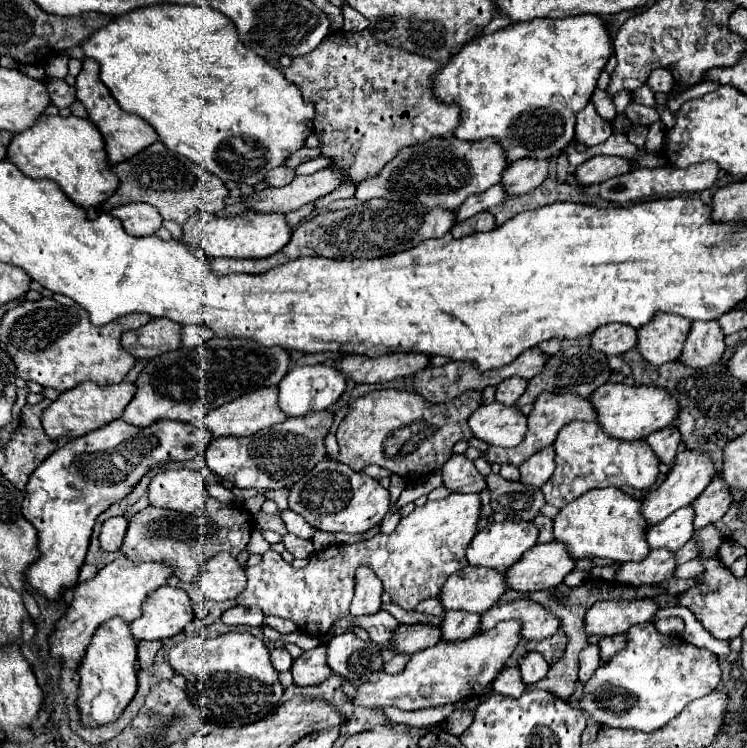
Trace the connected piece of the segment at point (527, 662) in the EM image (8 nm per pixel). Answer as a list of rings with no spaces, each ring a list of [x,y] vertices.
[[[527,652],[527,656],[521,660],[519,664],[521,670],[521,678],[525,684],[537,684],[541,678],[545,678],[549,664],[545,662],[545,658],[539,652]]]

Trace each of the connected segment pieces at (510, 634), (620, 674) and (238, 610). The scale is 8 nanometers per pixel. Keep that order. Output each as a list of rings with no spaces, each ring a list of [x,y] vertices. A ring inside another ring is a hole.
[[[507,620],[499,622],[487,632],[479,632],[467,640],[455,642],[437,642],[431,648],[419,650],[411,654],[405,670],[391,676],[391,674],[377,674],[365,682],[357,684],[357,694],[351,698],[355,706],[361,708],[381,708],[381,706],[395,706],[399,710],[421,710],[431,706],[453,704],[463,698],[481,696],[485,688],[493,682],[493,678],[503,670],[507,658],[513,654],[521,640],[521,622]]]
[[[647,622],[647,624],[631,626],[627,632],[627,646],[621,652],[617,652],[617,656],[613,656],[611,662],[595,670],[593,678],[583,686],[585,692],[581,698],[581,706],[599,724],[611,728],[653,732],[665,726],[671,718],[675,718],[689,702],[711,694],[717,688],[719,680],[721,680],[721,668],[713,652],[697,648],[685,642],[681,636],[665,636],[655,628],[655,624]]]
[[[233,606],[223,612],[221,620],[229,626],[263,626],[263,612],[259,612],[257,606]]]

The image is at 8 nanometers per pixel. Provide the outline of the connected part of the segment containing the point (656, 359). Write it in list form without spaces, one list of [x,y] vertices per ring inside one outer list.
[[[661,312],[651,320],[651,324],[637,330],[639,334],[637,346],[647,362],[661,366],[681,356],[683,342],[689,330],[691,330],[691,320],[677,314]]]

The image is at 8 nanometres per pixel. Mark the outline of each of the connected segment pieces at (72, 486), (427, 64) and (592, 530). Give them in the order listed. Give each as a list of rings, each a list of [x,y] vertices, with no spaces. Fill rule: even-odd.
[[[119,418],[55,450],[31,474],[23,500],[23,516],[35,526],[39,540],[39,558],[25,572],[27,582],[37,590],[37,594],[45,596],[47,600],[59,600],[65,590],[75,588],[97,516],[111,504],[125,498],[155,464],[169,460],[191,460],[201,454],[211,440],[213,434],[203,424],[159,420],[151,426],[137,428],[125,424]],[[37,490],[47,492],[47,502],[43,506],[41,518],[33,518],[27,510],[29,500]]]
[[[363,30],[363,32],[333,32],[327,36],[327,40],[323,40],[323,44],[319,44],[319,48],[315,48],[311,54],[307,56],[299,56],[299,58],[293,58],[291,66],[289,68],[283,68],[283,74],[285,78],[291,82],[291,84],[297,84],[305,96],[307,102],[313,102],[315,104],[315,110],[317,110],[317,116],[315,116],[315,134],[319,136],[319,140],[323,142],[321,146],[321,154],[323,156],[329,156],[333,158],[333,164],[331,168],[335,170],[341,170],[345,174],[345,180],[353,180],[353,182],[359,182],[359,180],[365,180],[367,176],[373,176],[373,172],[379,172],[379,168],[383,168],[383,164],[387,164],[389,160],[393,160],[393,156],[405,148],[405,146],[415,146],[415,144],[423,144],[431,138],[437,138],[437,136],[449,136],[455,132],[455,128],[459,126],[459,106],[457,104],[445,104],[441,102],[435,92],[433,92],[433,76],[435,72],[439,72],[439,64],[435,64],[435,60],[427,60],[425,56],[419,56],[419,54],[411,54],[403,48],[391,48],[383,42],[377,42],[369,30]]]
[[[607,486],[607,488],[597,488],[587,494],[583,494],[579,500],[573,500],[567,504],[555,518],[555,540],[567,544],[569,552],[573,558],[609,558],[615,562],[639,562],[649,554],[649,544],[647,544],[647,520],[641,514],[641,500],[621,492],[619,488]]]

